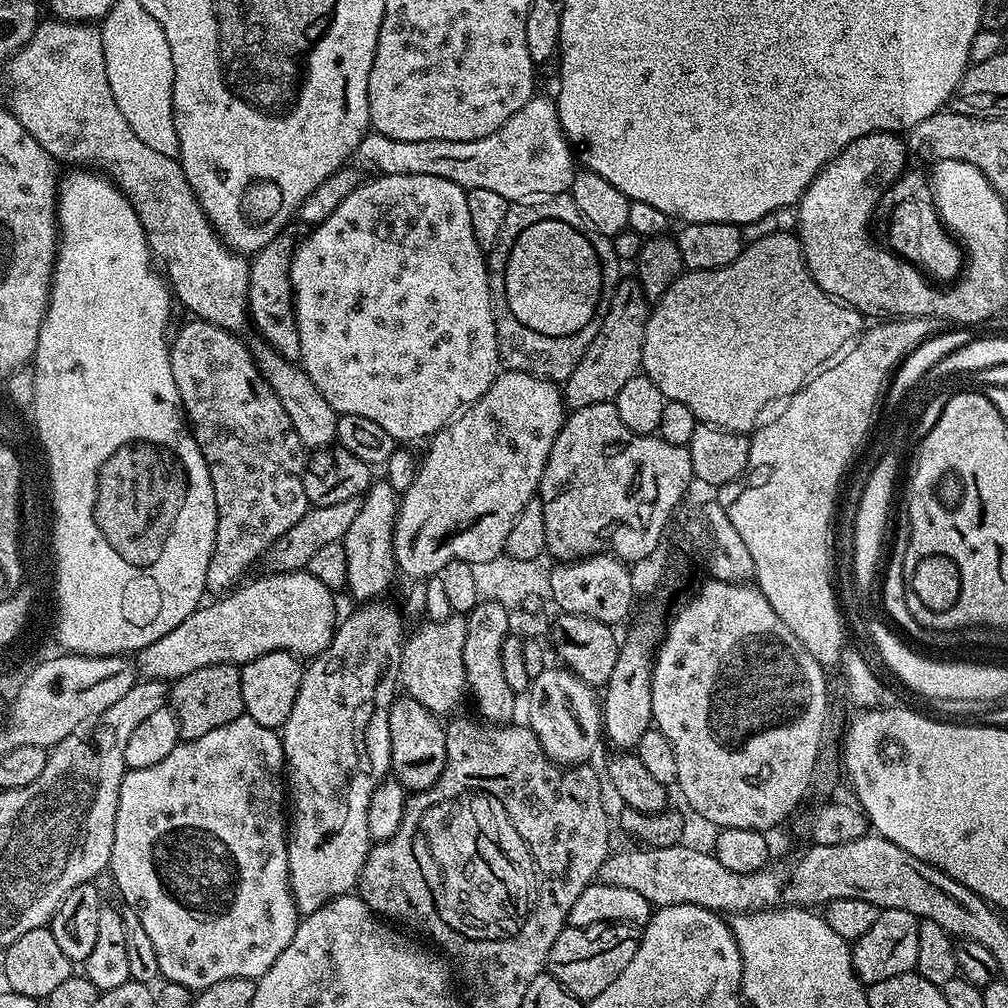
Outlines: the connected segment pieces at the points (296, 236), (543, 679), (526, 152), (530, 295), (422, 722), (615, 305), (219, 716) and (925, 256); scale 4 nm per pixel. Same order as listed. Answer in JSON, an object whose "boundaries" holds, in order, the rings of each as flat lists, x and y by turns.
{"boundaries":[[[299,222,289,223,283,232,273,240,266,242,260,252,251,257,248,265,248,315,251,323,256,324,263,339,271,344,277,352,289,358,299,357,298,322,296,310,292,303,292,283,290,282,290,266,296,246,306,235,305,225]],[[549,666,542,674,531,677,530,687,526,693,528,699,527,727,538,738,542,750,555,764,571,766,591,761,596,747,602,744,602,700,597,689,578,678,563,666]],[[533,95,532,100,526,102,526,106,522,106,522,110,510,118,510,122,506,122,506,126,477,140,402,142,398,138,386,138,380,132,369,131,356,147,355,163,365,169,373,168,373,173,386,176,430,174,446,178,465,190,495,190,510,202,528,202,533,198,568,192,572,186,572,177,578,171,578,164,562,130,555,99,548,97,547,100,540,95]],[[543,220,534,222,534,226,526,226,522,234,514,242,510,250,510,258,506,266,506,298,514,318,522,322,530,330,547,336,569,336,590,318,596,315,596,308,602,303,602,281,600,278,600,263,596,247,574,226,566,226,566,222]],[[404,694,393,700,390,710,390,754,392,755,391,775,409,793,425,792,438,778,446,762,445,725,422,702]],[[621,278,606,303,606,318,602,318,602,326,598,334,594,334,594,342,590,342,586,354,582,354,582,362,574,366,574,374,563,381,562,399,569,409,615,401,618,390,622,390,622,386,641,371,642,342,646,338,650,301,644,295,639,280]],[[220,664,186,674,171,685,170,707,178,718,181,741,202,738,202,734,210,734,210,730,234,722,245,715,240,668,235,664]],[[909,167,900,173,895,181,894,188,904,192,900,196,900,201,892,208,892,217,888,220,888,244,900,255,901,261,915,264,929,281,935,282,940,286,948,286,960,279,966,267,966,253,959,240,948,231,936,210,936,203,932,200,932,189,929,177,920,168]]]}

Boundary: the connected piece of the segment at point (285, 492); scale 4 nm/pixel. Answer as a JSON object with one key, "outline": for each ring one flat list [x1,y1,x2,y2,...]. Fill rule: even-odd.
{"outline":[[205,320,189,321,171,339,168,368,174,370,176,395,190,425,192,439,198,442,200,455,206,458,208,479,214,490,216,533,214,550,208,553,206,589,209,593,227,594,248,576,247,572,259,560,261,563,268,548,308,512,310,505,303,489,306,449,298,434,294,434,294,426,290,426,290,418,282,410,278,394,270,390,260,373,253,349,236,340,240,338,235,332,227,332]]}

